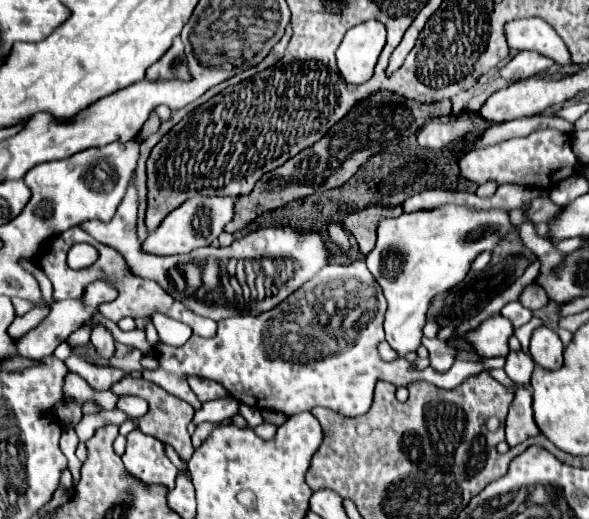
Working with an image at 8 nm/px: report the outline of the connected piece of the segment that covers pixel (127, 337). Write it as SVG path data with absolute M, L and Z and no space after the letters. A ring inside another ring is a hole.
M97 313L93 316L93 320L102 323L112 333L115 341L121 342L126 345L130 345L139 349L144 355L150 355L152 348L146 340L144 331L137 328L131 331L122 331L118 325L108 319L106 319L101 313Z

